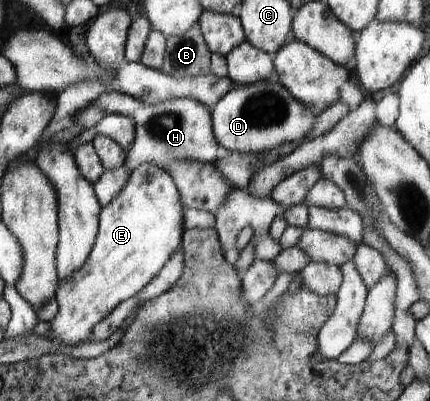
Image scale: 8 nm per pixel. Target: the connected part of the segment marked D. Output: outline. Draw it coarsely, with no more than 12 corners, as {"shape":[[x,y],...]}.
{"shape":[[275,77],[210,110],[217,143],[265,153],[300,144],[319,112]]}

